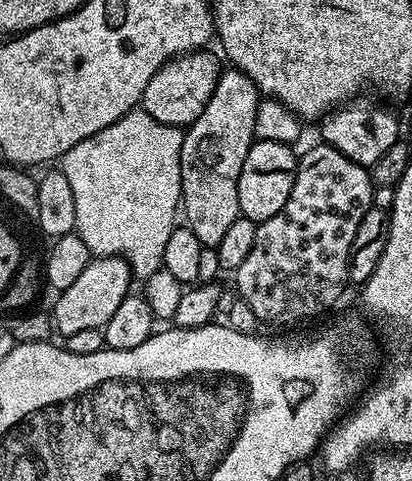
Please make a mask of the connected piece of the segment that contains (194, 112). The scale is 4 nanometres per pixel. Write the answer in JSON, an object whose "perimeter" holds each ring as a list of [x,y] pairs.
{"perimeter":[[[209,51],[182,53],[179,57],[170,57],[164,65],[151,75],[151,83],[147,83],[147,91],[143,91],[140,108],[151,115],[159,123],[188,127],[199,115],[203,115],[203,107],[211,99],[211,91],[215,91],[215,83],[221,77],[222,66],[217,65]]]}

